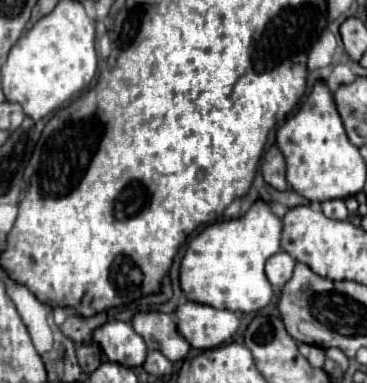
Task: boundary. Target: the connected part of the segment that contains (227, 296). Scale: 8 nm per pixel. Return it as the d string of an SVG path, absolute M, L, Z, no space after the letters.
M257 199L239 219L205 227L191 239L181 261L181 289L191 301L215 305L217 309L253 313L265 307L273 297L273 287L263 267L271 255L281 251L281 229L281 217L277 217L263 199Z

